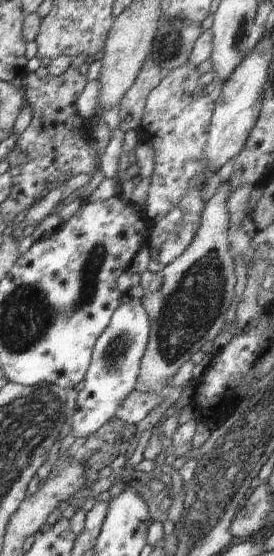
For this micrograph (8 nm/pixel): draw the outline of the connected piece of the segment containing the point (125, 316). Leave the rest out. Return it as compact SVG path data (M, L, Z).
M131 298L121 304L111 316L105 331L97 338L89 367L83 380L83 389L78 391L71 421L71 429L75 437L88 437L101 429L111 417L115 417L116 409L123 400L137 389L137 378L140 372L140 361L149 348L150 319L143 307L141 298Z

